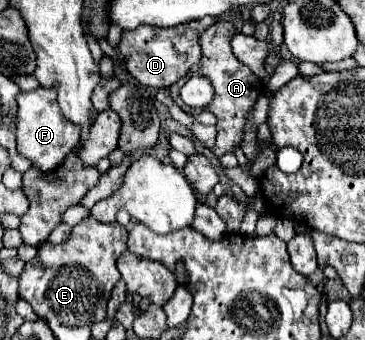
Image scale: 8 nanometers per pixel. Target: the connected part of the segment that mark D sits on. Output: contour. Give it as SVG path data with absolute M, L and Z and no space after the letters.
M201 18L197 22L187 22L185 26L173 26L169 30L157 30L155 26L137 26L137 30L125 30L119 50L125 56L129 74L143 86L169 88L201 60L199 32L215 22L217 18Z

